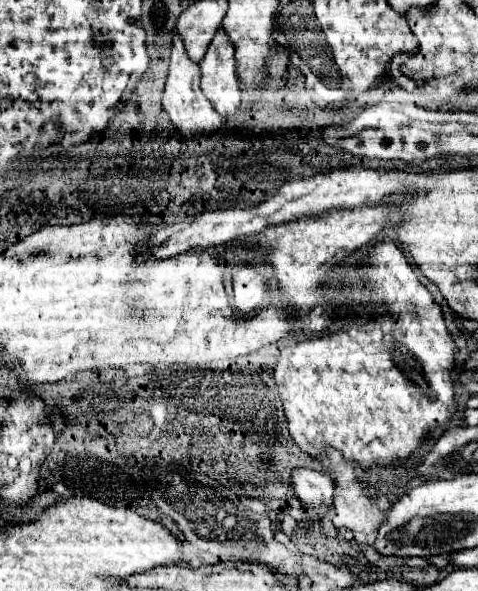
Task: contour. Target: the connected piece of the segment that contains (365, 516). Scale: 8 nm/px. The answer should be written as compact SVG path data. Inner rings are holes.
M330 449L328 457L332 459L332 469L334 469L334 475L336 475L336 517L332 519L332 523L336 527L346 527L354 533L354 539L358 543L366 543L366 545L372 545L376 535L378 535L378 529L386 517L386 511L390 509L390 499L388 497L376 497L376 499L370 499L364 495L362 491L362 485L356 481L356 475L354 475L354 465L348 463L338 451Z

